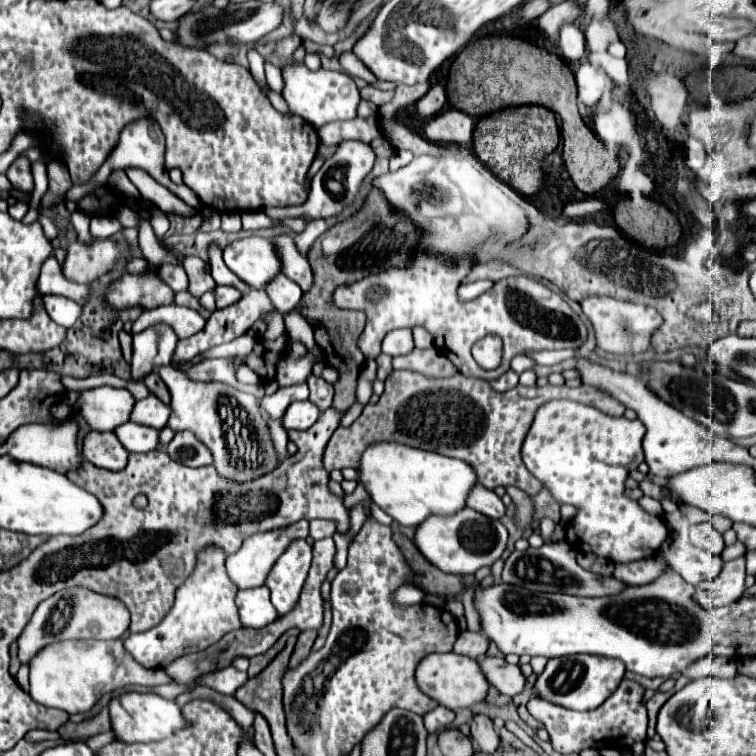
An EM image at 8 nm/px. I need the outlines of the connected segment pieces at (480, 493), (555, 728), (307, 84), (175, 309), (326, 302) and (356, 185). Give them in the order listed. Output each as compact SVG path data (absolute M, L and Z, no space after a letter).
M479 484L471 492L471 498L467 500L467 506L471 506L473 510L477 510L477 512L489 516L489 518L495 518L495 520L499 520L507 514L507 508L501 502L501 498L493 490L487 490Z
M621 680L617 690L605 700L603 706L591 710L591 712L575 712L557 704L547 702L541 696L535 696L529 700L527 708L529 714L535 716L549 732L551 744L557 752L579 754L583 748L615 748L619 752L627 752L633 742L645 740L647 734L647 710L643 706L643 686L631 680Z
M285 66L283 78L285 78L283 98L287 100L291 112L301 116L309 124L325 126L329 122L357 118L357 106L361 98L359 98L359 88L351 76L343 72L329 72L323 68L317 72L311 72L305 66Z
M165 304L153 310L145 310L135 322L133 322L133 334L157 324L157 322L167 322L173 326L179 338L189 338L205 328L205 318L199 316L191 308L183 308L177 304Z
M371 190L363 210L357 212L357 216L327 230L309 250L309 262L313 268L315 286L311 288L311 294L303 294L303 300L299 302L297 308L303 312L307 320L315 320L315 342L323 350L323 360L329 366L337 368L341 374L341 380L335 384L335 398L333 398L333 406L337 410L347 410L349 406L355 404L357 378L365 362L365 356L359 350L357 340L365 328L367 318L365 314L359 314L355 310L345 310L335 306L333 294L341 284L343 286L353 284L365 276L377 274L379 270L387 270L391 266L407 268L421 238L423 230L405 212L395 210L387 202L383 192Z
M341 142L339 150L321 166L321 170L311 180L311 190L307 196L307 202L297 208L267 208L265 212L269 216L277 218L301 218L301 216L313 216L313 218L331 218L341 214L347 206L351 206L361 190L361 184L365 176L371 172L375 164L375 154L369 144L363 142Z

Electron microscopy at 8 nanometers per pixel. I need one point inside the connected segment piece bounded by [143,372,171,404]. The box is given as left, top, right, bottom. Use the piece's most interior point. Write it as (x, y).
(152, 381)

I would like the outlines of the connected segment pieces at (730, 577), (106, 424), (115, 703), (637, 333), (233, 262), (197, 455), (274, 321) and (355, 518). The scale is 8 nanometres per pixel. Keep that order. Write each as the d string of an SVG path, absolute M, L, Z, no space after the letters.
M739 556L723 566L721 574L711 582L711 586L707 590L697 590L695 600L711 610L715 606L727 606L727 604L739 600L745 590L747 590L745 558Z
M101 386L81 392L75 412L79 412L93 430L113 432L117 426L129 422L133 404L135 400L127 390Z
M139 692L121 694L119 698L111 700L109 714L111 714L111 724L113 724L113 732L117 734L117 740L127 744L159 742L159 740L171 738L171 734L175 734L177 730L183 730L185 726L189 726L189 722L181 714L179 704L175 700L167 700L157 694L139 694Z
M597 296L587 298L581 302L581 310L595 328L597 346L613 354L645 352L649 348L649 338L653 330L661 324L661 316L657 314L655 308L639 306L639 304L631 304L623 300L613 300L613 298L597 298Z
M257 236L229 244L223 250L223 260L231 272L257 290L263 290L283 270L277 246L271 240Z
M189 430L177 432L175 438L167 444L165 452L171 456L171 460L175 460L183 466L201 468L201 466L211 466L213 464L211 450Z
M273 314L273 316L269 318L269 328L267 328L267 332L265 332L263 336L265 336L265 340L277 340L277 338L281 338L283 334L285 334L283 316L281 316L281 314Z
M359 502L359 504L355 504L353 508L350 510L350 522L351 522L351 536L353 538L357 534L357 530L363 526L363 522L365 522L365 506L363 506L363 502Z

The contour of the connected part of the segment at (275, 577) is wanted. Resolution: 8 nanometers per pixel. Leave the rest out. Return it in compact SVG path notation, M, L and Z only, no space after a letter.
M293 540L271 568L265 586L271 590L271 602L279 616L291 612L299 600L311 568L311 546L305 540Z

